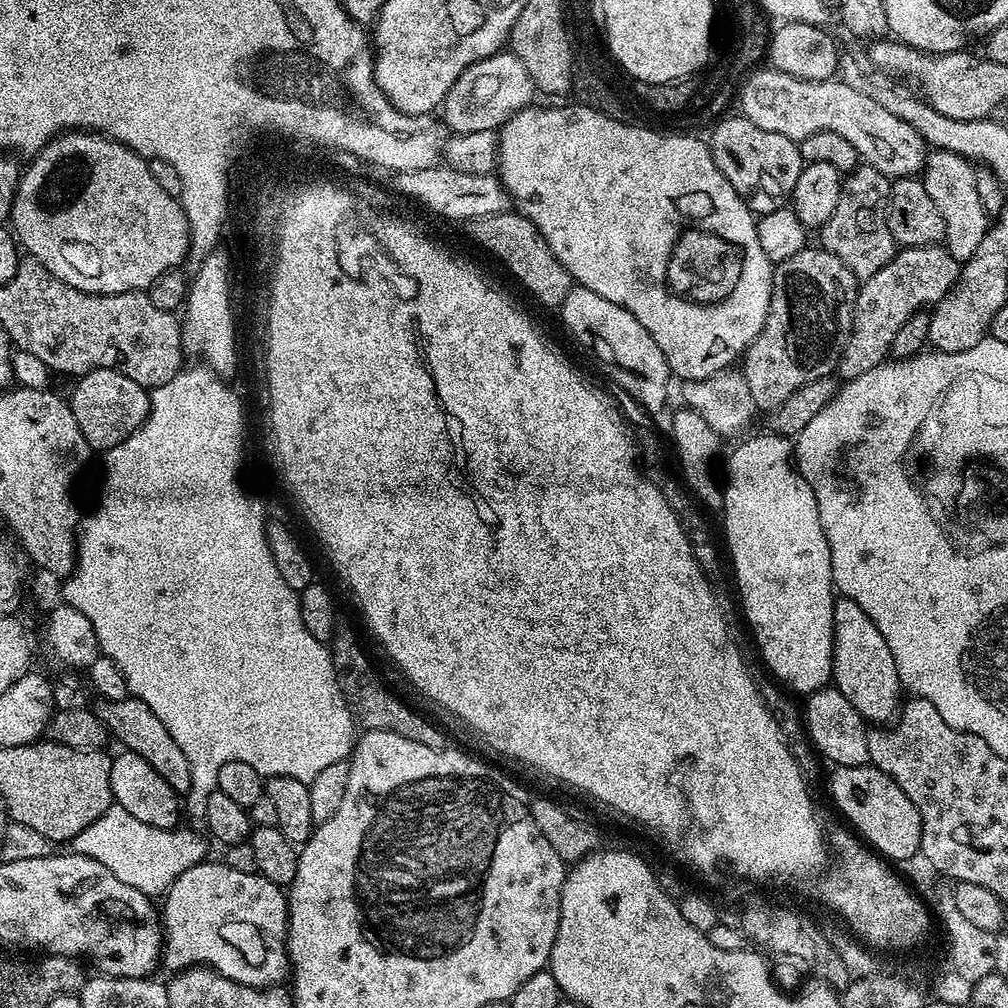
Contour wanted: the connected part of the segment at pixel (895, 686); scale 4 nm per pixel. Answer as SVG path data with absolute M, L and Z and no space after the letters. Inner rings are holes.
M843 598L834 603L832 680L846 702L850 702L869 725L884 726L895 721L902 707L902 685L898 666L894 666L894 654L890 654L882 630L870 622L870 614L866 614L858 602Z

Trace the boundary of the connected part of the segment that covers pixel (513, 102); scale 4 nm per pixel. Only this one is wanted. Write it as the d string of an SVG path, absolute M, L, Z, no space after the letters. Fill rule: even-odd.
M511 50L495 52L482 62L474 62L450 86L442 105L442 120L453 133L462 135L474 134L476 131L492 131L504 127L504 123L516 112L533 103L534 85L526 66Z

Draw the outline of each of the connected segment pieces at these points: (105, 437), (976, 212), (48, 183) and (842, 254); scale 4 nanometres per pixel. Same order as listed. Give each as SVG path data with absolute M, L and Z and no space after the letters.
M116 367L96 368L92 372L86 372L75 384L76 389L70 395L72 413L89 449L107 450L118 446L123 440L130 438L130 434L137 432L148 418L149 389L138 386L134 378L122 374Z
M932 150L927 153L922 179L926 186L926 194L930 194L930 198L934 198L934 206L938 206L938 210L942 214L943 247L948 249L955 260L968 261L990 225L990 218L986 214L986 210L982 210L982 202L978 198L976 168L965 156L959 156L953 152Z
M69 130L55 136L31 160L32 165L20 173L10 228L19 247L42 262L54 278L91 296L113 296L147 290L164 272L185 263L190 241L184 208L177 197L158 186L143 156L99 132Z
M861 163L841 183L838 206L834 206L834 214L830 214L823 228L819 229L823 251L839 258L842 266L846 266L857 281L863 282L878 274L878 270L882 270L882 266L889 264L897 254L898 245L888 225L891 189L891 179L879 173L874 166Z

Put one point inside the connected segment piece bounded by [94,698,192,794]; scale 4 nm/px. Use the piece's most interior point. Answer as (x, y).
(132, 723)

